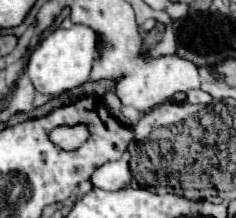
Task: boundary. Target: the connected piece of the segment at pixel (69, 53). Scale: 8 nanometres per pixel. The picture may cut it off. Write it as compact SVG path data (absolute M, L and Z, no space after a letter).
M73 25L71 29L55 29L31 51L25 75L31 79L33 87L39 93L57 97L63 91L87 83L95 51L97 51L97 35L93 33L93 29L85 25Z

